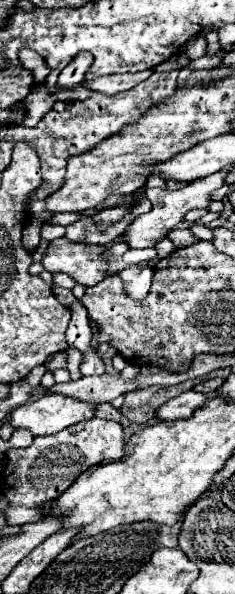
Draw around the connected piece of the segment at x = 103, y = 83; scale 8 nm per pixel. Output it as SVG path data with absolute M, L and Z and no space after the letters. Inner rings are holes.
M120 74L120 76L112 76L112 78L94 78L94 80L84 80L80 82L80 86L92 90L92 92L100 92L100 94L116 94L116 92L124 92L128 88L138 86L142 80L146 80L150 74Z

